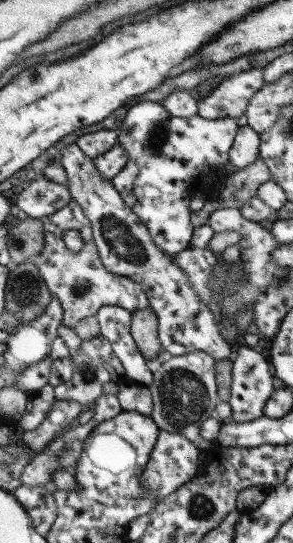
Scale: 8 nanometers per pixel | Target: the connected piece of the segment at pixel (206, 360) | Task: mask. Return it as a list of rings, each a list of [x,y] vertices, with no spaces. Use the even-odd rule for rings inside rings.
[[[195,350],[183,355],[166,356],[152,368],[151,383],[147,385],[151,396],[149,417],[158,426],[159,432],[167,431],[185,437],[199,449],[214,447],[213,441],[200,437],[199,425],[206,419],[217,419],[215,405],[219,403],[215,384],[215,362],[207,352]]]

